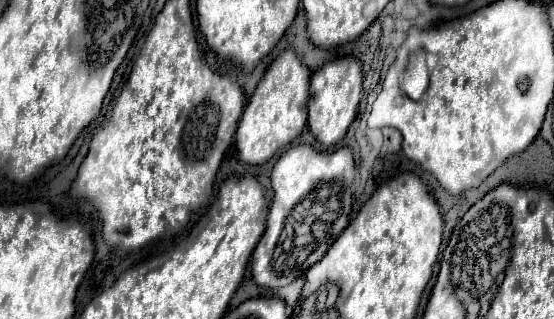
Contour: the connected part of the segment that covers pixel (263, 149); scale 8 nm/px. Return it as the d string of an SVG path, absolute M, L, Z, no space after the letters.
M292 48L284 50L258 82L236 130L238 158L246 164L266 164L280 148L288 146L306 126L306 102L312 72L298 60Z

